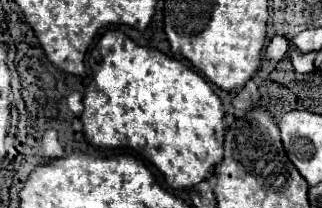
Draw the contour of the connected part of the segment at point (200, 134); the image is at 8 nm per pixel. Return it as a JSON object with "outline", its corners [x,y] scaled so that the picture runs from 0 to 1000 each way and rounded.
{"outline":[[[335,144],[292,250],[280,250],[286,394],[267,423],[261,538],[261,663],[292,702],[323,712],[404,712],[447,740],[509,846],[516,885],[540,913],[596,904],[640,865],[689,779],[696,702],[696,529],[658,413],[596,327],[547,279],[497,260],[466,231],[435,231],[373,144]]]}

